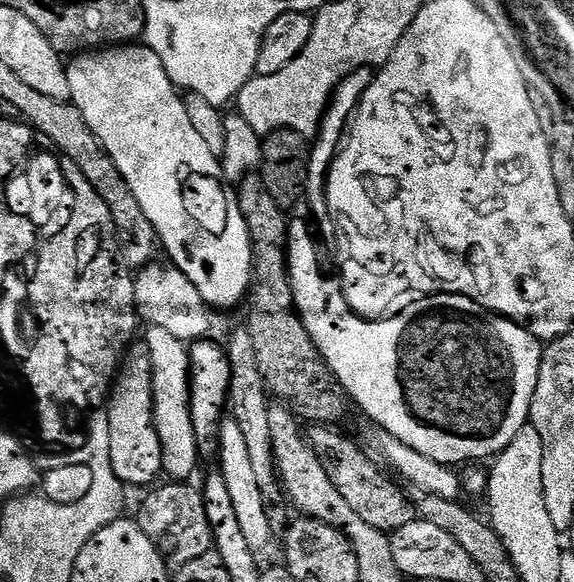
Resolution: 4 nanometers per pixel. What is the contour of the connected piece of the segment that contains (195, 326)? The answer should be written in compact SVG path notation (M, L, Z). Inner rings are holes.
M150 264L140 267L135 275L135 292L132 294L137 312L142 323L150 327L158 326L165 332L171 332L180 342L192 344L204 339L209 330L211 308L199 296L199 288L183 276L183 272L172 264L157 266Z

